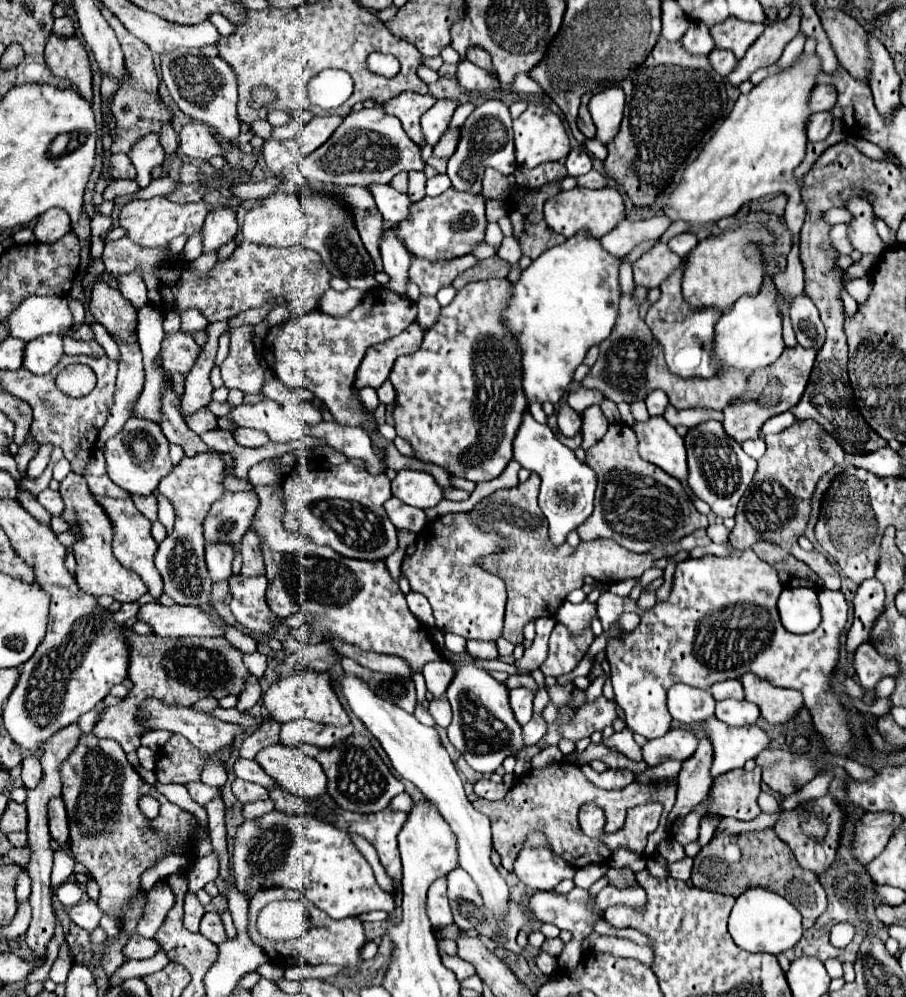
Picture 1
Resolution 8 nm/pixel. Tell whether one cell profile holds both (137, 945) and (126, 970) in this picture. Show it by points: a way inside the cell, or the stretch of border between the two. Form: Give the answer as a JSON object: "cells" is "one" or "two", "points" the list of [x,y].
{"cells":"two","points":[[126,959],[149,959],[154,957],[156,953],[159,953],[162,950]]}

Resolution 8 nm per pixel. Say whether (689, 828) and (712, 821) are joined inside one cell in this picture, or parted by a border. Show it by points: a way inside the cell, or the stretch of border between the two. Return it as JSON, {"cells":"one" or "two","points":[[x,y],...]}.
{"cells":"two","points":[[698,840],[700,821],[704,818],[704,815],[706,813]]}

